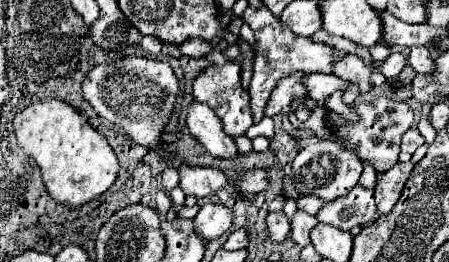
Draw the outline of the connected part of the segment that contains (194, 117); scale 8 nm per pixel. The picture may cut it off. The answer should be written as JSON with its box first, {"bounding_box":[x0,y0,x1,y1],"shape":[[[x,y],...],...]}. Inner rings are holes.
{"bounding_box":[186,101,238,159],"shape":[[[192,101],[188,107],[186,117],[188,131],[206,147],[206,151],[220,159],[234,159],[238,149],[230,135],[224,133],[222,121],[218,121],[218,115],[206,107],[206,103]]]}

